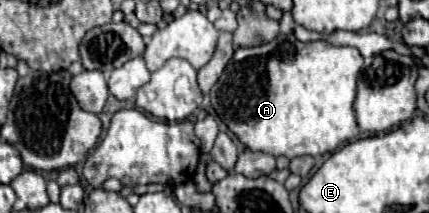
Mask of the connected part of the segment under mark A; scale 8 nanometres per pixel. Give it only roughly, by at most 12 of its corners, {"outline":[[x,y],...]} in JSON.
{"outline":[[293,34],[237,48],[211,106],[253,152],[359,136],[363,56]]}

